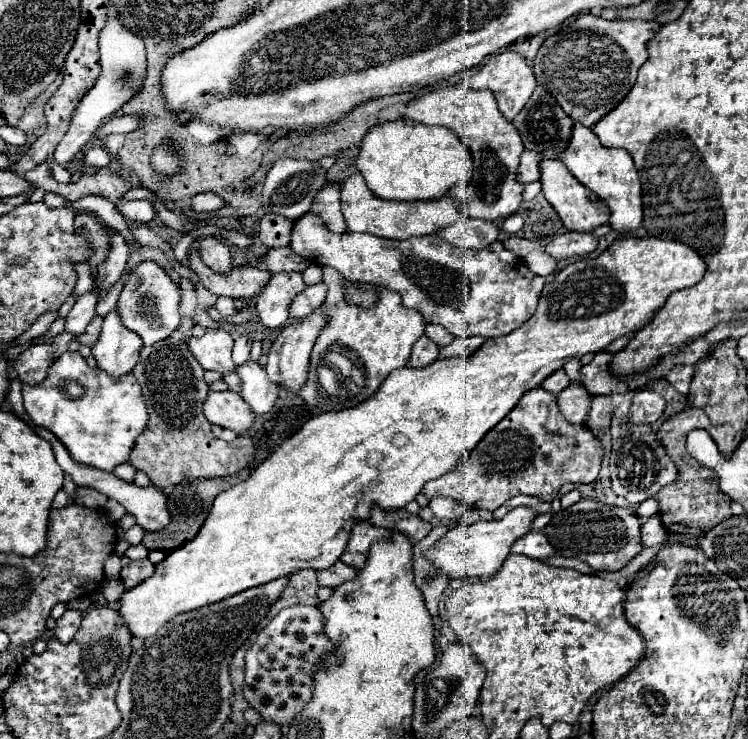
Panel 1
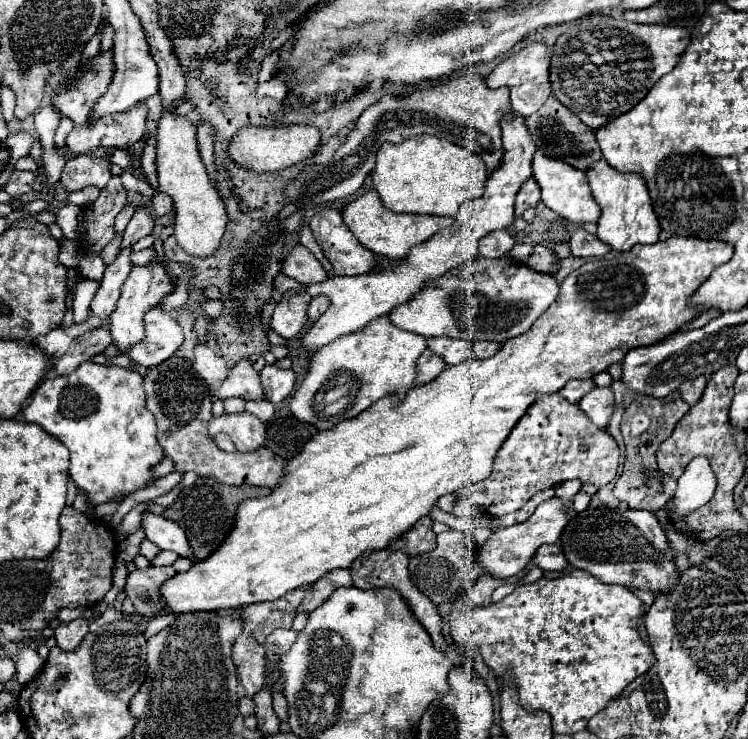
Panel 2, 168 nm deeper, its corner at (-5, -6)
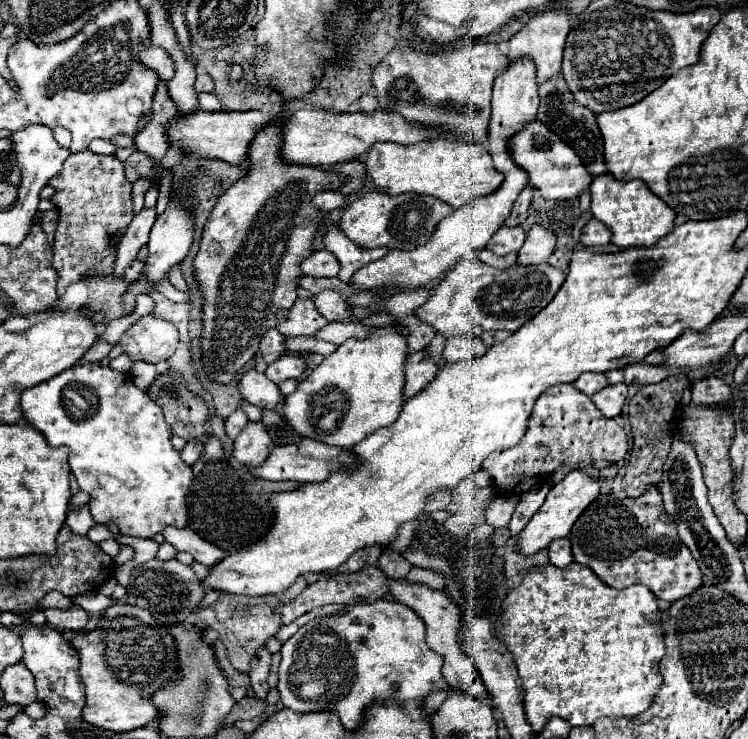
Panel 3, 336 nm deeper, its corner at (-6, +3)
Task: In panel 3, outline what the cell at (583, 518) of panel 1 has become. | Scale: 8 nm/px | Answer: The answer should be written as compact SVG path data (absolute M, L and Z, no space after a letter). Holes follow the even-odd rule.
M656 486L632 500L600 496L582 512L570 532L572 556L588 566L610 588L628 588L632 584L648 586L656 598L676 602L702 586L702 570L676 532L674 520L662 506L662 494Z

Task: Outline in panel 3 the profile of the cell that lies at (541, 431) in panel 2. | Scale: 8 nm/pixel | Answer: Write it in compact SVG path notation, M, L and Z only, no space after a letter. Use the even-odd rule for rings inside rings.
M562 384L548 388L534 406L530 428L526 436L512 448L492 452L482 468L494 480L494 486L504 492L528 492L534 484L550 478L550 474L562 464L610 460L620 462L628 452L624 428L618 420L602 416L592 398L578 392L574 384Z

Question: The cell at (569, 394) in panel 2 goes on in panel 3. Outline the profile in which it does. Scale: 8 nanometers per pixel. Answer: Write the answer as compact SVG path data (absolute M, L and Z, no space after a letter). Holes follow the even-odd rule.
M584 372L584 374L574 382L574 386L576 386L580 392L584 392L586 396L592 396L592 394L600 392L602 388L606 388L606 386L608 386L608 380L606 380L604 374Z

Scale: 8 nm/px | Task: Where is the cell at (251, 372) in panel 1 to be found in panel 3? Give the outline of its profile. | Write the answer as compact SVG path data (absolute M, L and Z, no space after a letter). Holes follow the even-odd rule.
M284 356L276 362L272 362L266 370L266 376L272 380L272 382L282 382L282 380L288 380L288 378L294 378L298 380L302 376L302 372L306 370L306 360L300 358L300 356Z

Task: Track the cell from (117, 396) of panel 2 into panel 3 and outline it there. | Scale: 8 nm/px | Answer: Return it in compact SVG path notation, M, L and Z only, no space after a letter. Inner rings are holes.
M98 362L94 364L74 364L72 368L60 372L58 376L38 384L38 386L32 386L28 390L22 392L22 410L24 410L24 418L28 424L32 424L32 428L36 428L48 442L48 446L52 448L58 448L58 446L68 446L70 448L70 454L68 454L68 462L70 462L70 468L72 468L72 474L76 476L78 480L78 486L80 490L88 492L90 494L90 512L92 512L92 518L96 524L110 524L114 522L120 530L120 534L124 536L134 536L134 538L154 538L156 534L160 534L166 526L174 526L174 528L188 528L188 506L186 506L186 496L190 492L190 486L192 486L192 480L194 480L194 474L192 474L192 466L188 466L182 458L180 458L180 452L174 450L172 442L170 442L170 428L162 416L162 410L158 408L158 404L154 400L150 400L150 396L146 392L142 392L140 388L134 386L132 378L124 372L116 372L112 368L104 368L100 366Z

